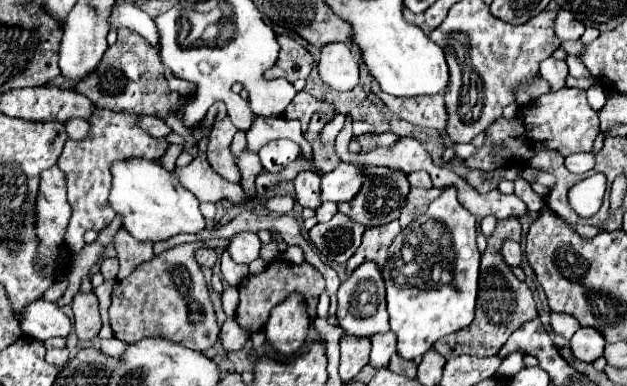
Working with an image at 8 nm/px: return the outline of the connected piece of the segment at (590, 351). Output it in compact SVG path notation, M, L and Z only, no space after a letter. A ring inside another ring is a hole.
M582 327L574 333L570 339L570 349L576 359L580 361L594 361L604 353L606 341L602 339L600 331L594 331L592 327Z

